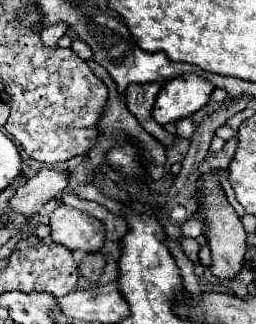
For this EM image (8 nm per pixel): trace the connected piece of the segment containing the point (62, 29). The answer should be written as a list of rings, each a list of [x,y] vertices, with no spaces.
[[[57,22],[57,24],[43,28],[43,42],[47,46],[55,46],[57,40],[67,32],[67,28],[69,28],[69,24],[65,24],[65,22]]]

